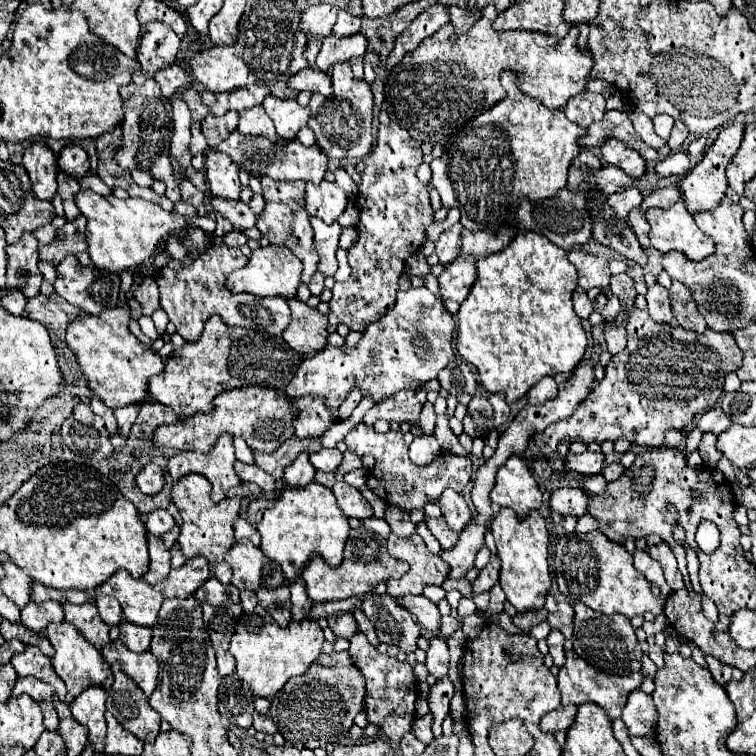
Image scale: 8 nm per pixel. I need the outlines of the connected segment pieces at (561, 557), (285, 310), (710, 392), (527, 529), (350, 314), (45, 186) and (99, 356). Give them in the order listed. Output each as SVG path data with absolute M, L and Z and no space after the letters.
M591 531L585 535L563 535L555 549L553 573L559 591L571 603L581 601L595 611L607 615L621 613L629 619L635 615L643 615L645 611L651 611L655 615L663 613L665 601L653 597L651 583L633 567L633 555L627 553L621 543L609 541L609 537L605 537L601 531Z
M215 245L213 249L197 255L193 263L179 271L161 269L155 277L161 291L161 307L169 315L169 321L177 327L177 333L185 341L197 341L203 333L203 323L211 315L221 315L227 325L239 325L269 335L281 335L291 323L291 311L285 297L257 297L257 295L231 295L225 287L225 279L236 268L244 267L248 258L235 247Z
M635 307L627 319L627 347L625 351L611 357L609 365L605 367L605 379L589 393L589 397L569 419L553 423L545 431L535 433L535 445L543 457L557 455L559 443L603 443L617 441L619 437L627 437L629 443L637 447L661 447L665 431L681 431L687 423L695 423L707 409L715 407L717 399L723 395L721 371L737 371L737 365L741 365L741 349L731 333L717 333L713 329L695 333L685 327L671 327L669 323L655 323L647 309Z
M503 507L493 517L491 533L497 543L497 553L501 559L501 589L507 595L507 601L519 611L541 609L545 605L547 591L551 589L551 573L549 573L549 531L545 517L539 511L529 513L525 519L519 519L513 509Z
M399 125L379 127L375 149L357 163L361 175L357 207L357 243L349 249L351 277L335 283L333 299L329 301L329 323L345 323L351 331L365 331L365 327L383 317L395 301L397 279L403 273L403 263L411 253L417 253L425 241L425 229L433 221L433 207L429 203L429 187L417 179L417 167L423 161L421 143L415 141Z
M33 143L23 153L23 167L31 177L33 191L37 193L37 197L51 201L57 193L57 159L53 151L45 143Z
M115 307L101 315L77 317L67 329L67 345L77 355L89 387L93 387L101 401L111 409L145 403L151 397L149 379L165 371L165 359L159 351L141 345L129 331L129 307Z

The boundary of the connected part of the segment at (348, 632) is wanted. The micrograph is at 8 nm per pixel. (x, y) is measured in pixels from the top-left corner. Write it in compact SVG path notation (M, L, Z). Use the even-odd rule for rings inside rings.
M341 613L341 615L333 615L327 619L329 621L329 627L333 629L333 633L337 637L345 637L345 639L351 639L353 633L357 631L357 623L353 619L353 613Z

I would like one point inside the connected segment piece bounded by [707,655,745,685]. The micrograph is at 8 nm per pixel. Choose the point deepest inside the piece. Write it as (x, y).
(722, 673)

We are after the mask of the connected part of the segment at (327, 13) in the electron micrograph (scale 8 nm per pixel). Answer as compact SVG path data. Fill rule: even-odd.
M315 5L315 7L309 7L303 13L299 29L305 33L307 41L311 41L311 39L323 41L331 33L331 29L333 29L333 25L337 21L337 13L339 11L333 5Z

